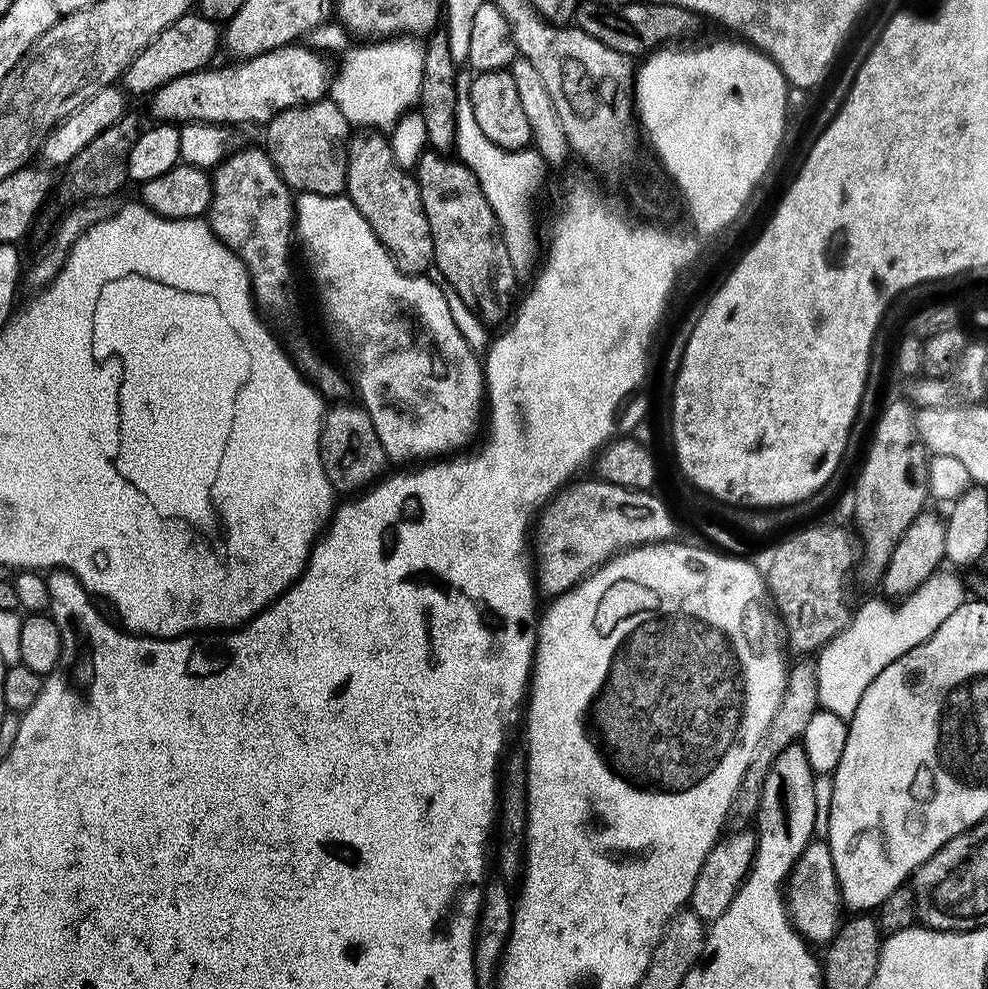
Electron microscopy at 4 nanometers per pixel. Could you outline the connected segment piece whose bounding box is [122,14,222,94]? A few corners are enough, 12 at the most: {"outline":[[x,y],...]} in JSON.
{"outline":[[199,14],[162,30],[122,77],[157,92],[207,69],[221,33]]}

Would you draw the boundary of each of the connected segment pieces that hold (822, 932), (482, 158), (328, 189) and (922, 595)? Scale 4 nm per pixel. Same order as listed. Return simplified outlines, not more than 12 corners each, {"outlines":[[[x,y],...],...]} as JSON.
{"outlines":[[[809,843],[786,885],[797,932],[827,946],[842,923],[827,843]],[[457,94],[454,152],[478,178],[510,262],[538,260],[532,199],[544,184],[535,150],[494,146]],[[331,98],[282,110],[263,147],[289,189],[348,186],[350,125]],[[937,572],[898,606],[856,608],[816,658],[819,705],[849,720],[867,686],[966,599]]]}

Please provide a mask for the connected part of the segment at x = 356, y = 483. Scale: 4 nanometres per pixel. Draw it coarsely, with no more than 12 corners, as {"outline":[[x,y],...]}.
{"outline":[[336,402],[320,425],[333,489],[356,494],[390,464],[370,414]]}

